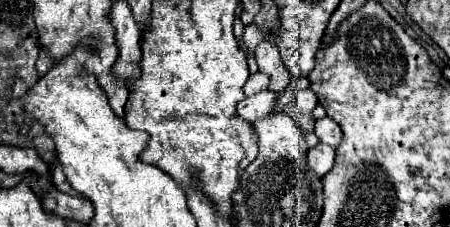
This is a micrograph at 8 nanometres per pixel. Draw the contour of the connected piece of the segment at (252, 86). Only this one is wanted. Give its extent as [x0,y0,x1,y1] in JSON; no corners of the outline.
[244,71,270,95]

